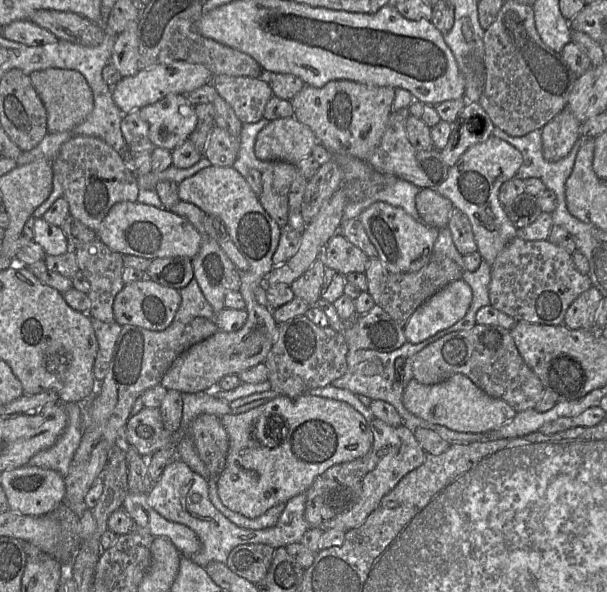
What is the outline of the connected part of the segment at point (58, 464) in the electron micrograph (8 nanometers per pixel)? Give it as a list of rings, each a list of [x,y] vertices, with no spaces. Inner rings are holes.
[[[65,403],[67,425],[61,436],[51,447],[30,458],[27,465],[51,469],[65,475],[82,436],[81,406],[78,403]]]

